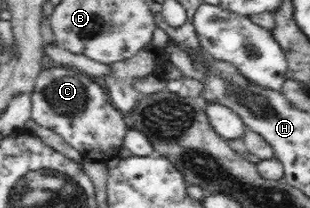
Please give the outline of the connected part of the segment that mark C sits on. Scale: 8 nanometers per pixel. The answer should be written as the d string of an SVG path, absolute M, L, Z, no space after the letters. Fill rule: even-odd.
M51 67L41 72L30 94L30 103L31 120L37 126L55 132L79 152L99 152L84 154L87 159L109 160L118 156L117 150L124 147L125 138L131 129L127 113L111 104L109 92L103 88L103 84L77 67Z

